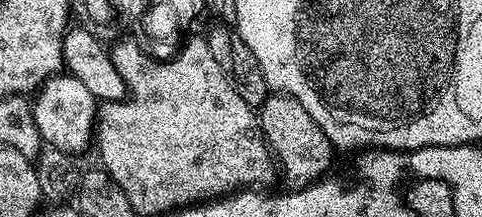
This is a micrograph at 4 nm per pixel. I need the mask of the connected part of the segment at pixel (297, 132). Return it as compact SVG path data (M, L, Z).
M273 92L266 98L263 105L259 106L258 116L260 119L260 130L268 140L268 148L271 149L279 172L282 174L282 181L285 181L289 190L305 189L308 185L313 185L320 178L329 176L332 165L332 153L334 146L332 141L310 119L310 111L298 103L288 93Z

